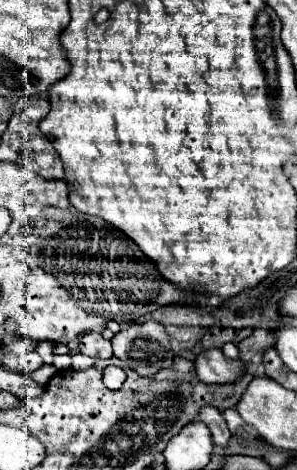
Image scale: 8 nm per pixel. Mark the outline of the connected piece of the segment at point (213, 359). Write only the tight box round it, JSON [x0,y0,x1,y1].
[196,348,244,384]

